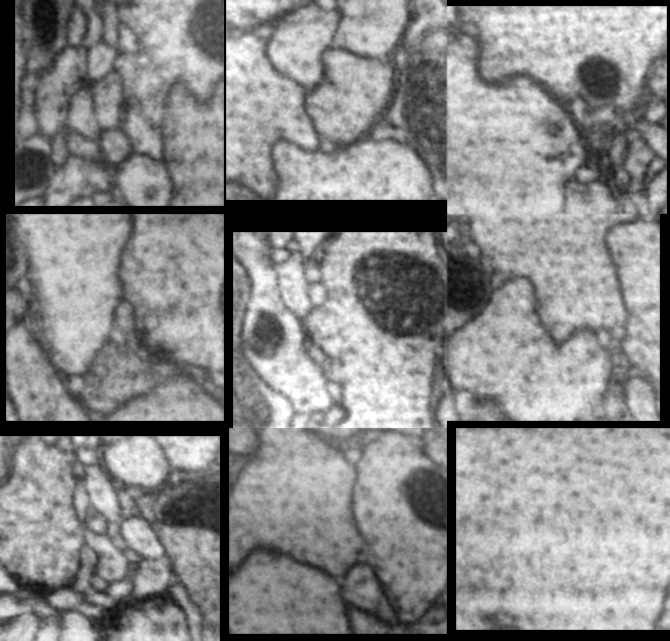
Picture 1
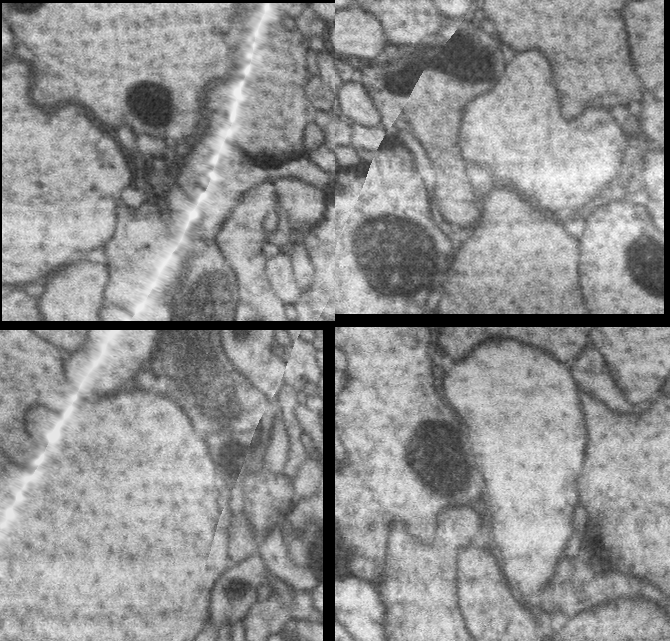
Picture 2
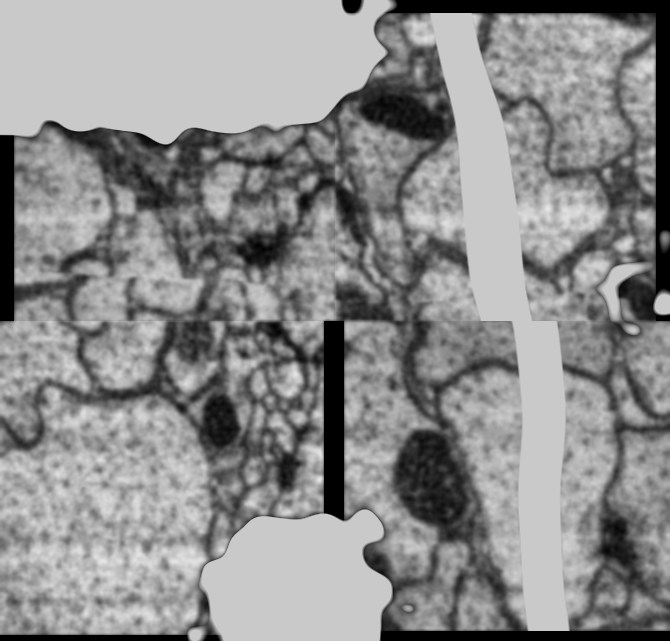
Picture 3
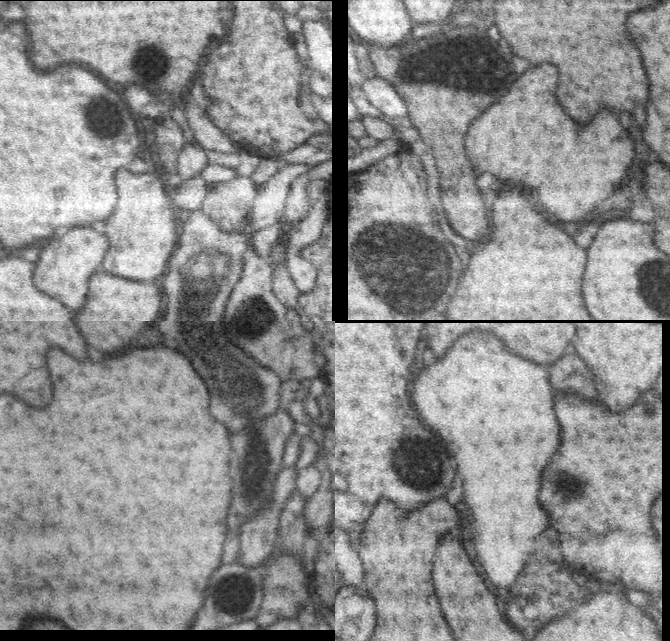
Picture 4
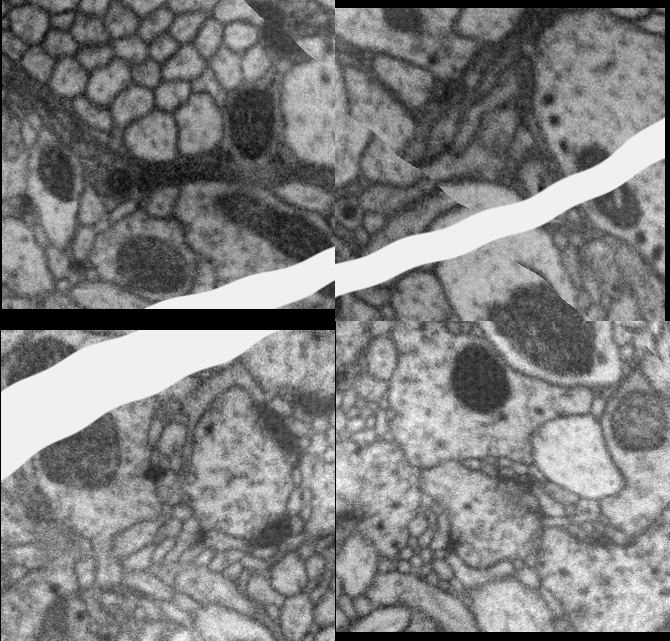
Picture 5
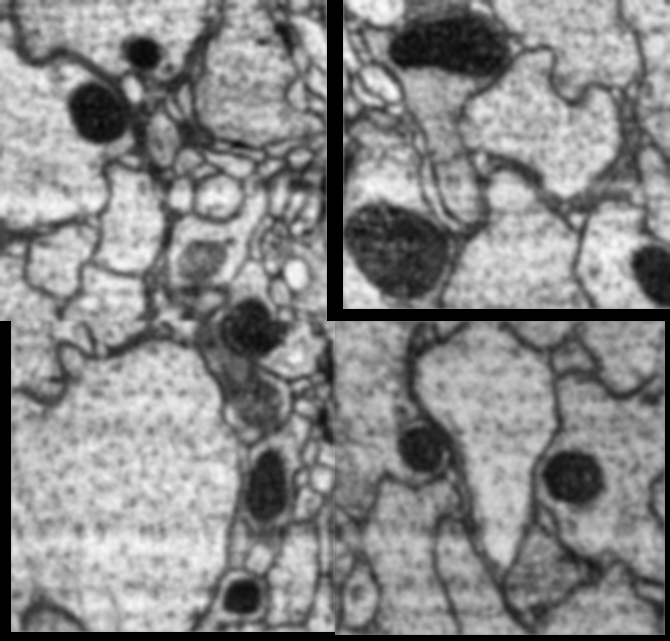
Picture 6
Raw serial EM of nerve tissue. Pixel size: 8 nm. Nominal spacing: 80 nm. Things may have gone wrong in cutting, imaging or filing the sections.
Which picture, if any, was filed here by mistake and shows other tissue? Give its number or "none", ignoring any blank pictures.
5

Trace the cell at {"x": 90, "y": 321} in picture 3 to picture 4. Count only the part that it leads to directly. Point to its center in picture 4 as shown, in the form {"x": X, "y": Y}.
{"x": 64, "y": 270}

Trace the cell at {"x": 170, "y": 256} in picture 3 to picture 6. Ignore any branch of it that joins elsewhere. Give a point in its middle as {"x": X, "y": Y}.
{"x": 134, "y": 228}

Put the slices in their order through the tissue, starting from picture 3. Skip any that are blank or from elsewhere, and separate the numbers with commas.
3, 2, 1, 4, 6

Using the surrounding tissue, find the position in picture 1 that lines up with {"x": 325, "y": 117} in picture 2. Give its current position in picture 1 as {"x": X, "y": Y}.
{"x": 98, "y": 544}

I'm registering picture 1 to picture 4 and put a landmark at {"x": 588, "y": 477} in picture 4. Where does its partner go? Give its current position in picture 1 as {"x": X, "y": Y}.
{"x": 156, "y": 254}

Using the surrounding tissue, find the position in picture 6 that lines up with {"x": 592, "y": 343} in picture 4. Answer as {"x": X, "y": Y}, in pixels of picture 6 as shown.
{"x": 596, "y": 334}

